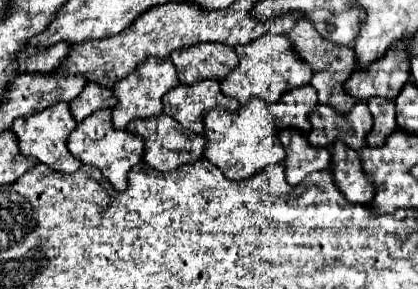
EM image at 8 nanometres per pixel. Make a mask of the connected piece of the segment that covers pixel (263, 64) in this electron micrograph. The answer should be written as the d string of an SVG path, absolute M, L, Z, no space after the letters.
M267 34L251 44L235 48L235 52L239 56L239 66L221 82L221 92L225 96L237 98L239 106L245 106L255 96L271 106L279 102L279 98L291 88L307 86L313 76L311 68L307 68L307 64L303 64L303 60L291 52L291 44L287 44L285 36Z

